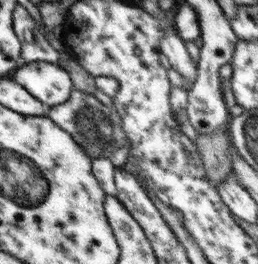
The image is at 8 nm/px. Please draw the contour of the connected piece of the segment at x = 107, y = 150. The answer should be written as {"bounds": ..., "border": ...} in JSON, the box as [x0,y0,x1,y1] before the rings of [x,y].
{"bounds":[45,89,128,160],"border":[[[77,89],[71,91],[69,100],[63,104],[48,107],[45,116],[73,137],[73,142],[83,148],[83,152],[92,160],[108,156],[111,152],[123,148],[128,139],[122,130],[118,111],[114,112],[100,103],[93,94],[87,94]]]}

